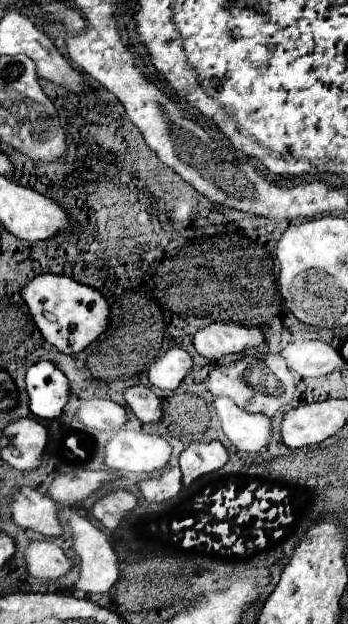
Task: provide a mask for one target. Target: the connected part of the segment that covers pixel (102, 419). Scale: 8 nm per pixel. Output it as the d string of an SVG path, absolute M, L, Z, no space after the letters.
M92 398L82 402L82 408L78 410L78 420L96 430L118 430L128 422L128 414L124 406L112 400L98 400L96 408L96 398Z

